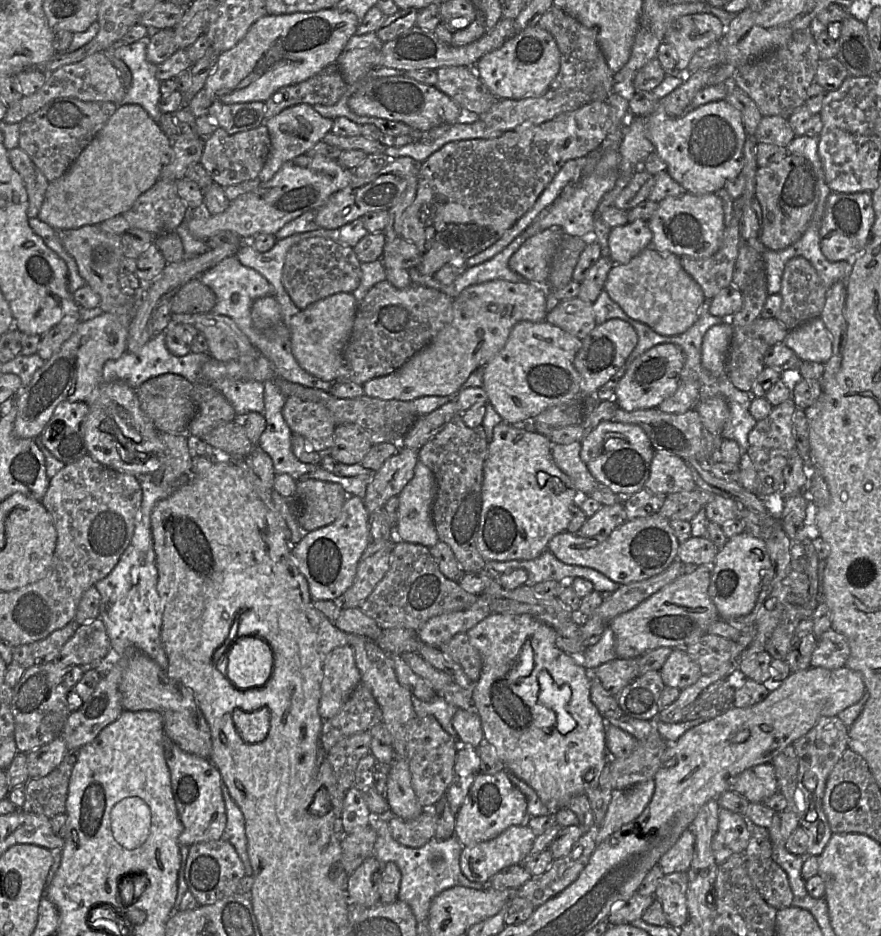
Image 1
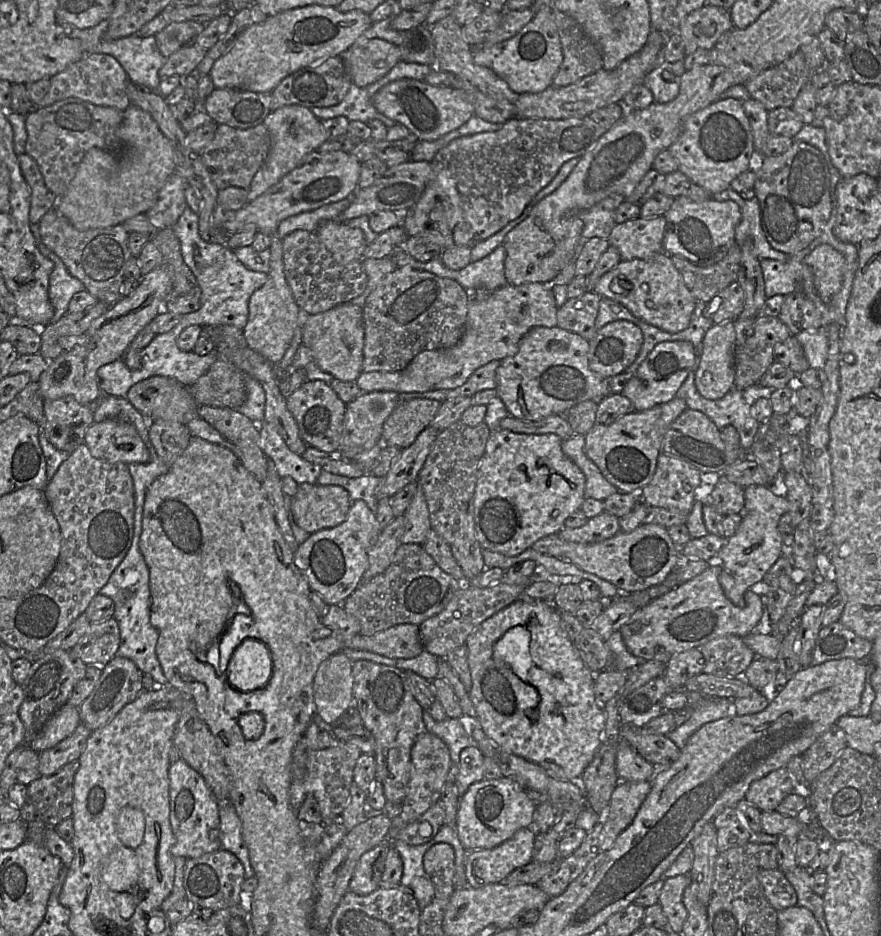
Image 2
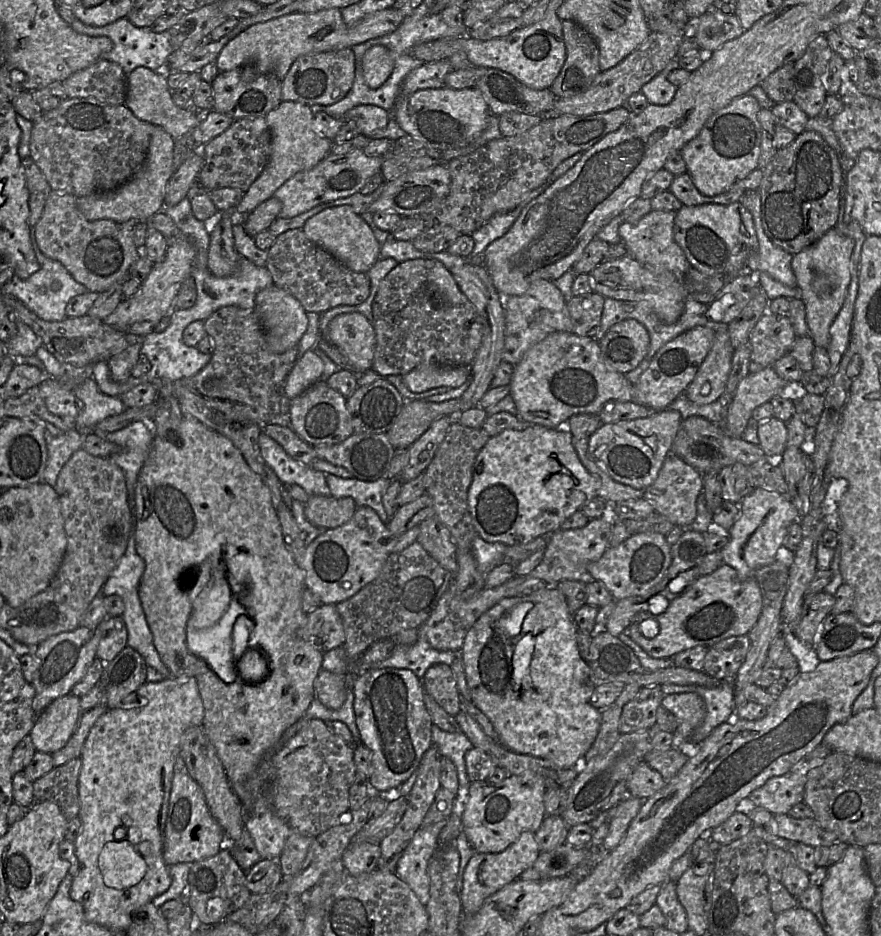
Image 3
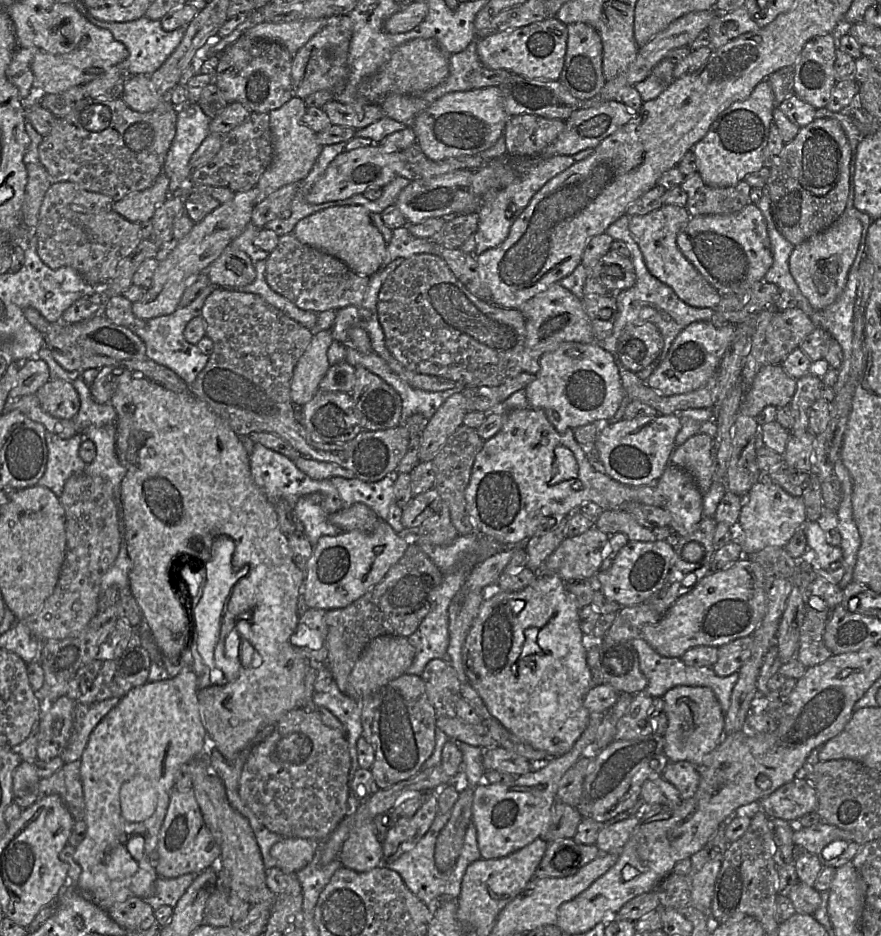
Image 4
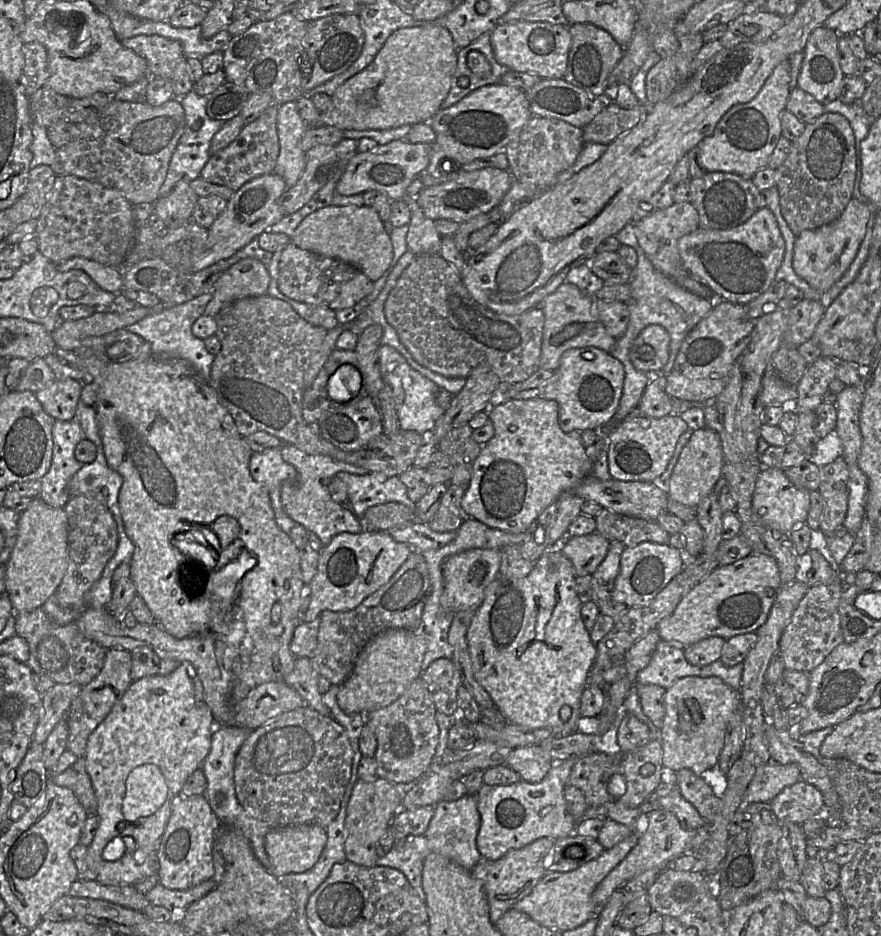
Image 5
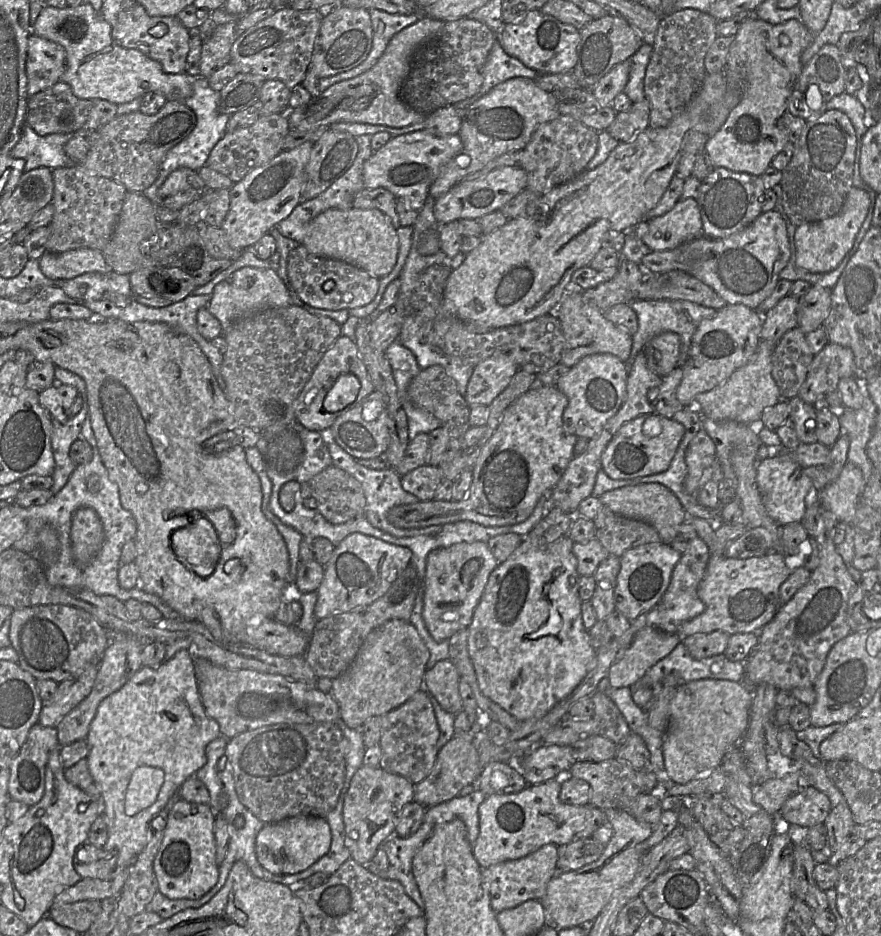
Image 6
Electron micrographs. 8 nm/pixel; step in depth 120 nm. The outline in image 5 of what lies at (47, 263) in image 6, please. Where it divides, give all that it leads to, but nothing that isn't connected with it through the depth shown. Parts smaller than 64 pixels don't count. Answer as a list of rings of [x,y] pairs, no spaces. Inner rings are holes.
[[[72,257],[55,264],[59,272],[72,269],[81,270],[88,274],[102,290],[121,293],[124,289],[123,269],[103,265],[83,257]]]

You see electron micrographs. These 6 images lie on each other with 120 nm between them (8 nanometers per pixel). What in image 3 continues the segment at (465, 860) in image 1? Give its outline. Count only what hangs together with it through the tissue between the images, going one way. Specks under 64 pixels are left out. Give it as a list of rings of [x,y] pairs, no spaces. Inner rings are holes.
[[[530,831],[523,832],[515,843],[500,853],[476,853],[468,862],[463,876],[460,893],[463,915],[474,915],[488,897],[517,880],[530,868],[540,853],[535,834]]]

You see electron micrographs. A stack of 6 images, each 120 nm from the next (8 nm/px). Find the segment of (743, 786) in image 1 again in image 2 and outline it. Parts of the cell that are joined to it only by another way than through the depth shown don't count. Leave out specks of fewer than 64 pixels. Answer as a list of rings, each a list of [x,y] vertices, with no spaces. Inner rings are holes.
[[[785,767],[774,770],[751,783],[744,799],[759,810],[774,811],[789,794],[800,789]]]

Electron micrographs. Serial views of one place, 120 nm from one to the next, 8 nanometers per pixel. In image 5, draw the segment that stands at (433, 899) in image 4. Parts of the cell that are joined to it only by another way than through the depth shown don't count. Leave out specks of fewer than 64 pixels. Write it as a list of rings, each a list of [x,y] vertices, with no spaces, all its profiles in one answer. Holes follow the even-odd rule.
[[[465,795],[456,801],[441,801],[434,807],[434,813],[426,831],[418,836],[407,836],[404,841],[396,841],[393,848],[377,859],[375,866],[390,867],[404,874],[419,899],[425,903],[422,889],[423,862],[427,855],[437,853],[470,871],[482,861],[476,840],[481,818],[477,809],[477,795]]]

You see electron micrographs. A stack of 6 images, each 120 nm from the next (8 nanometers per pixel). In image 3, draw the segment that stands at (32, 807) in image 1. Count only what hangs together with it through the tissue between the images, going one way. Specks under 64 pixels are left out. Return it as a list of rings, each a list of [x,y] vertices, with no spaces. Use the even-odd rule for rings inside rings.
[[[81,758],[54,767],[50,772],[33,782],[34,803],[51,801],[58,805],[69,821],[78,817],[80,799],[78,791]]]

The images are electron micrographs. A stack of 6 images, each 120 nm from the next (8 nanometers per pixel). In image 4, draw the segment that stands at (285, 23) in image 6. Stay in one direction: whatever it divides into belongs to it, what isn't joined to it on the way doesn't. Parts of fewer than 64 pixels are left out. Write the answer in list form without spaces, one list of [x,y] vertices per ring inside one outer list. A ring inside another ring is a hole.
[[[242,35],[220,54],[213,83],[217,85],[229,104],[237,101],[251,113],[269,113],[293,97],[291,83],[293,58],[294,55],[277,42],[254,40]]]

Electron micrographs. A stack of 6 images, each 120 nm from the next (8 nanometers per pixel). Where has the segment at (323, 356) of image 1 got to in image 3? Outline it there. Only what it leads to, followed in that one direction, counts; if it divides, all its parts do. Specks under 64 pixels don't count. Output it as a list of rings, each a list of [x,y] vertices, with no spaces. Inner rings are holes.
[[[343,313],[334,317],[324,336],[342,353],[347,367],[356,374],[372,369],[376,335],[371,322],[361,313]]]

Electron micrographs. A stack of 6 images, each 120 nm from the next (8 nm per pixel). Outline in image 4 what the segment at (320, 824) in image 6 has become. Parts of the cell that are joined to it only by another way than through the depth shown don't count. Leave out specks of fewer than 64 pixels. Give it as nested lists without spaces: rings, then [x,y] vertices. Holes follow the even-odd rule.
[[[282,837],[270,849],[284,874],[296,873],[305,868],[318,851],[321,842],[298,837]]]

